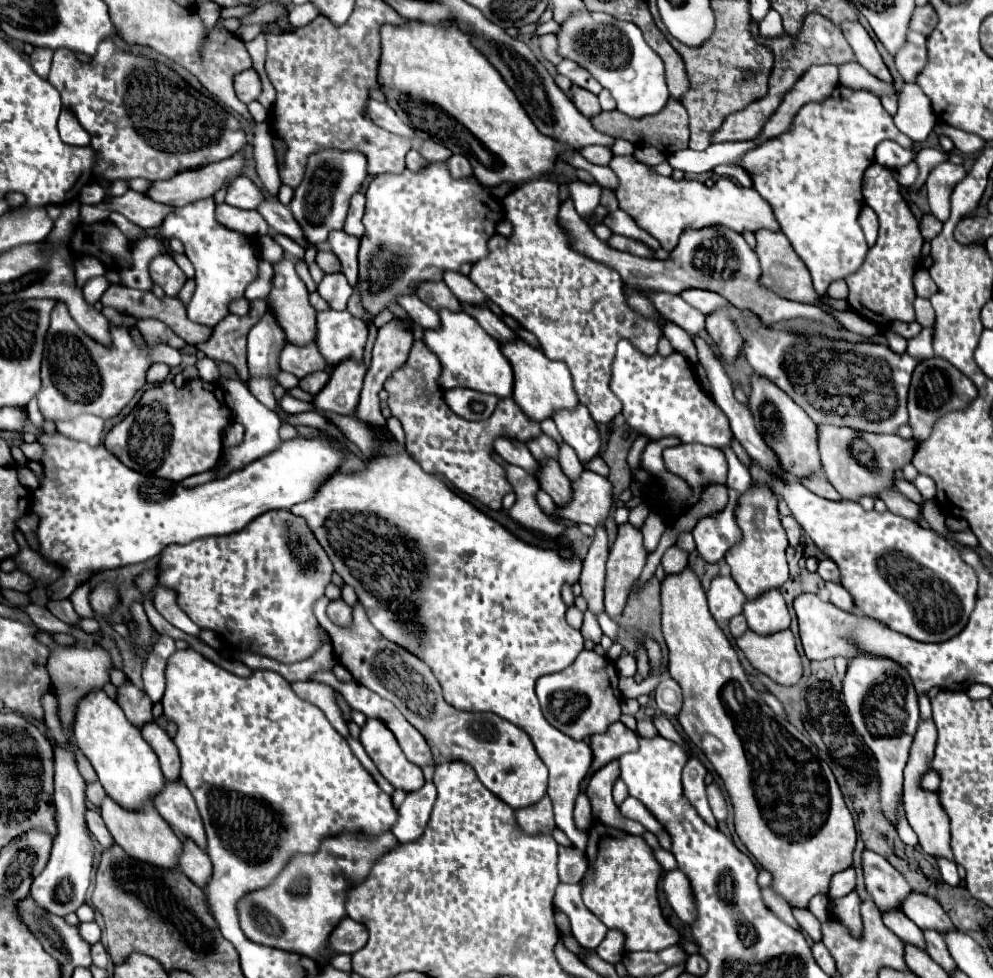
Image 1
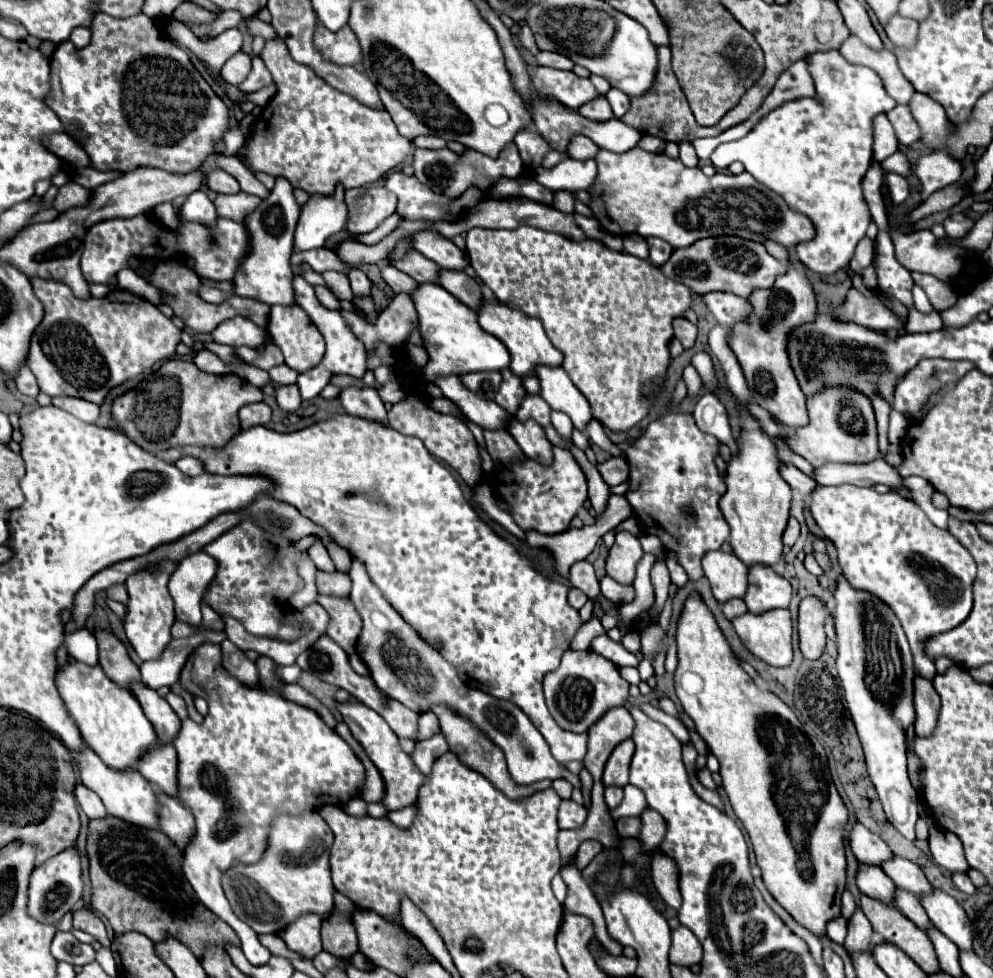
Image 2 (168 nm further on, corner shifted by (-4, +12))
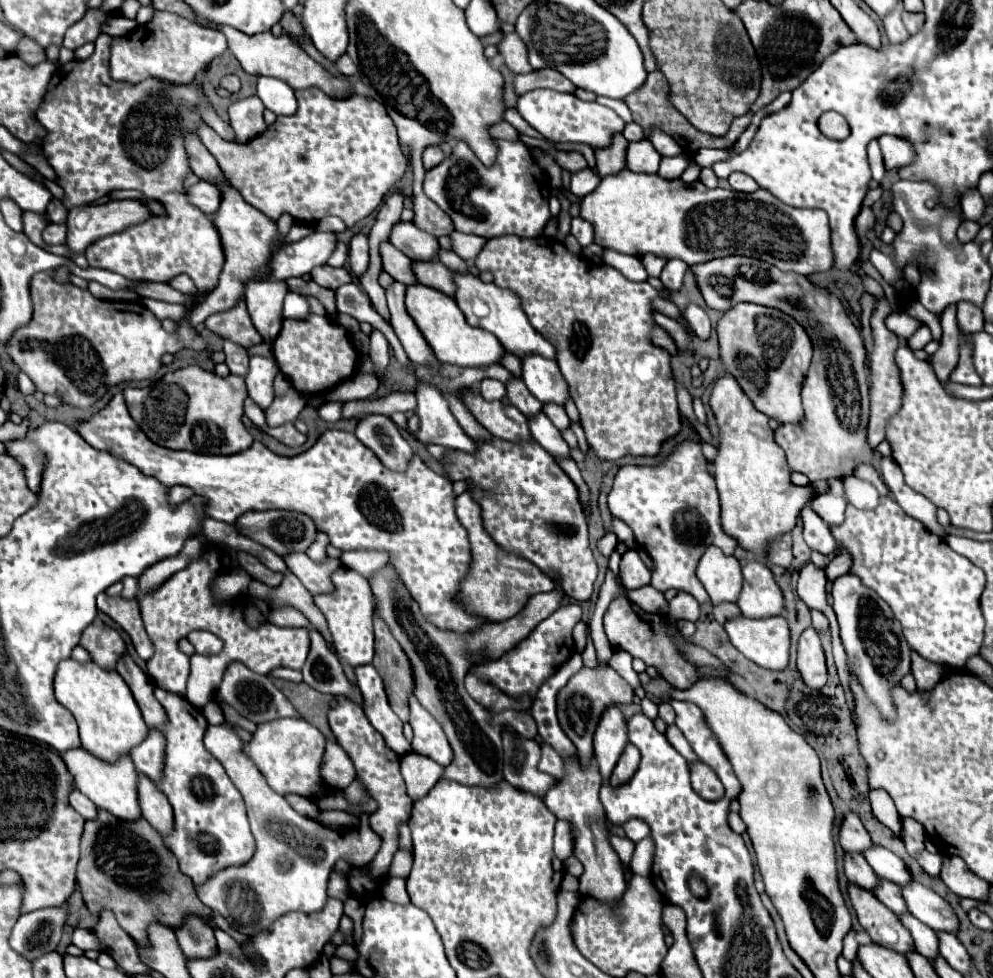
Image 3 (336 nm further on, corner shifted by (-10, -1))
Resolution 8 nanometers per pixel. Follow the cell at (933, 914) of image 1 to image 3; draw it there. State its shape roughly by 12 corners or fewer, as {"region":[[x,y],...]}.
{"region":[[876,845],[864,857],[880,879],[900,887],[912,881],[906,863]]}

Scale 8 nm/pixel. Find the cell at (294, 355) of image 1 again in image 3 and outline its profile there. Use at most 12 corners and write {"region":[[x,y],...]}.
{"region":[[328,317],[284,319],[280,371],[302,395],[348,379],[358,353]]}

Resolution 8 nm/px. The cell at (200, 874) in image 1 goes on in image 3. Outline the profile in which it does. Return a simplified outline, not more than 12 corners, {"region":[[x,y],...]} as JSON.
{"region":[[140,773],[138,793],[144,819],[170,835],[174,811],[168,797]]}

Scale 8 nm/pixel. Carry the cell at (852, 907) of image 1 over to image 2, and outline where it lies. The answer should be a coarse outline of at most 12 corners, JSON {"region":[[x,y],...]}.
{"region":[[856,908],[848,922],[844,950],[860,954],[870,950],[872,926]]}

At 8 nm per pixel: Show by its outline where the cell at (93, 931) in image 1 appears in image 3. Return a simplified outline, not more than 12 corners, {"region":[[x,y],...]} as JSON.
{"region":[[74,929],[72,943],[84,951],[100,951],[90,929]]}

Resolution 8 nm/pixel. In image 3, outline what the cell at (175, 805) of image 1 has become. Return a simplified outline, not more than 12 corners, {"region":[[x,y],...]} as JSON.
{"region":[[150,729],[130,753],[134,767],[160,783],[164,733]]}

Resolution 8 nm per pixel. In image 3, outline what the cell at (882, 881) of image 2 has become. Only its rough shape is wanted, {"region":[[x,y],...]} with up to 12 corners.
{"region":[[844,855],[848,881],[868,891],[878,877],[862,855]]}

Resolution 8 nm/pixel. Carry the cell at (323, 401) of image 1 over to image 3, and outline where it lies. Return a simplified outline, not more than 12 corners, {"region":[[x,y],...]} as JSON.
{"region":[[366,415],[354,433],[388,469],[406,469],[408,441],[390,417]]}

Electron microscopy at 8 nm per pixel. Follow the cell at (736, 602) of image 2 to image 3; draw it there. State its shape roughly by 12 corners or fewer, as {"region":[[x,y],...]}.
{"region":[[736,603],[714,607],[714,617],[724,625],[728,619],[740,617]]}

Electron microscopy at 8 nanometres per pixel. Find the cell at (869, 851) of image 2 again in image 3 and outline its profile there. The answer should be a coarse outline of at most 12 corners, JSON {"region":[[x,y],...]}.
{"region":[[848,813],[840,845],[846,853],[874,847],[862,821]]}

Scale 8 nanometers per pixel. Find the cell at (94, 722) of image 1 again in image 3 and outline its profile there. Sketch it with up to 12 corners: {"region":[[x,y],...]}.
{"region":[[58,665],[82,747],[118,761],[148,735],[116,671]]}

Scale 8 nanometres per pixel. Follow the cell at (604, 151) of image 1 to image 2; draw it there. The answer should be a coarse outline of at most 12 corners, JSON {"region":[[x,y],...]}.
{"region":[[570,138],[566,154],[574,160],[588,160],[598,154],[590,138]]}

